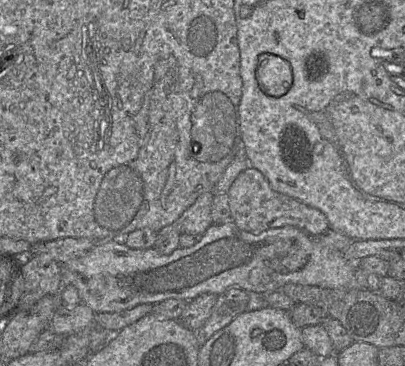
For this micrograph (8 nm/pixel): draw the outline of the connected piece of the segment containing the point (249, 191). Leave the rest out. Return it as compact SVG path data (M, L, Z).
M249 167L242 171L231 184L227 194L234 223L244 231L257 234L271 228L293 226L310 236L318 236L330 227L322 211L276 192L256 168Z

